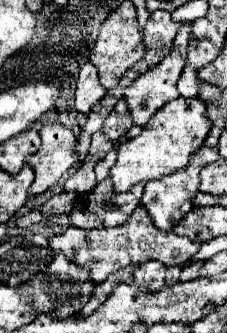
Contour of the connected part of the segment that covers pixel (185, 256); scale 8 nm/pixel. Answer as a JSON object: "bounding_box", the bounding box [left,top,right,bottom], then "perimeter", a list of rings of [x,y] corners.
{"bounding_box":[49,206,201,284],"perimeter":[[[137,206],[137,210],[131,214],[131,218],[117,228],[95,228],[95,230],[83,230],[83,228],[69,228],[61,236],[49,238],[49,246],[55,252],[61,252],[73,262],[75,266],[81,266],[89,270],[89,276],[95,284],[103,282],[111,272],[117,272],[129,264],[141,264],[147,260],[159,260],[165,266],[177,264],[183,266],[189,262],[201,246],[197,242],[189,242],[189,238],[181,238],[173,232],[163,232],[153,226],[149,220],[149,214],[143,206]]]}

